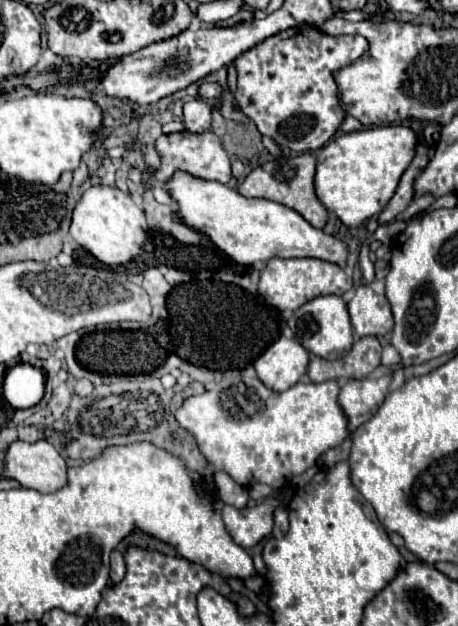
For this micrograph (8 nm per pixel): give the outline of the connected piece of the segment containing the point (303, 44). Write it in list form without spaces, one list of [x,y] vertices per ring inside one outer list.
[[[313,26],[283,30],[235,60],[237,102],[263,136],[295,152],[319,150],[345,118],[339,106],[333,70],[353,64],[367,48],[369,44],[363,36],[327,36]]]

